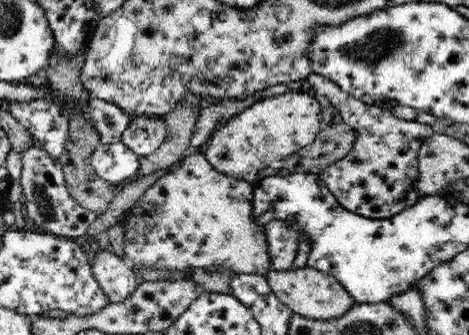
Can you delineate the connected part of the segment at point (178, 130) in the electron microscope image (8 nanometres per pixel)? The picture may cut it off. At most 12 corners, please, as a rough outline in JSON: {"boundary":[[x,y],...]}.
{"boundary":[[179,103],[162,116],[164,143],[147,157],[133,181],[181,161],[199,114]]}

